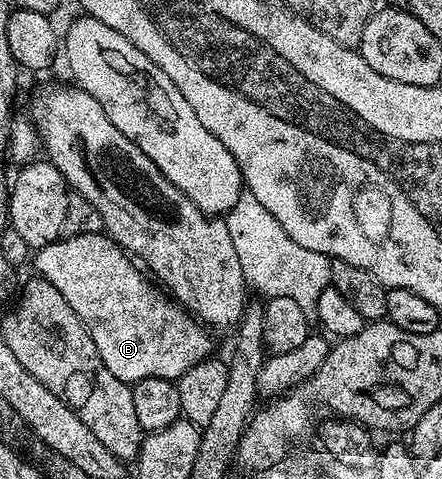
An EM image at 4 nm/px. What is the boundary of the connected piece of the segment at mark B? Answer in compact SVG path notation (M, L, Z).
M105 233L60 237L55 243L37 248L32 255L33 263L38 270L35 272L56 285L64 301L72 305L76 317L80 317L88 329L100 353L100 361L104 361L104 365L108 365L108 373L112 373L112 377L120 377L120 381L131 385L139 383L144 377L177 381L181 375L188 373L188 369L192 369L192 365L204 361L213 352L210 351L214 347L214 339L209 335L211 332L179 302L163 294L149 278L146 280L142 276L143 268Z

